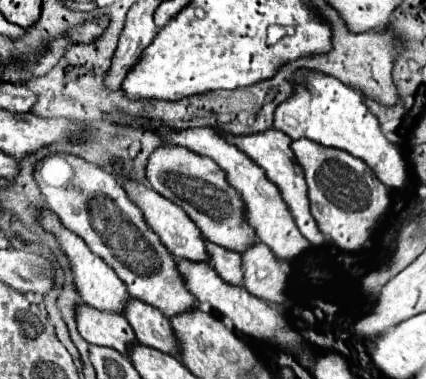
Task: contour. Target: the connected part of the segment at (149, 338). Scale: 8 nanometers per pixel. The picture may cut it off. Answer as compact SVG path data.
M128 298L124 304L124 316L134 328L138 342L154 346L166 354L178 354L170 320L158 308L144 304L138 298Z

